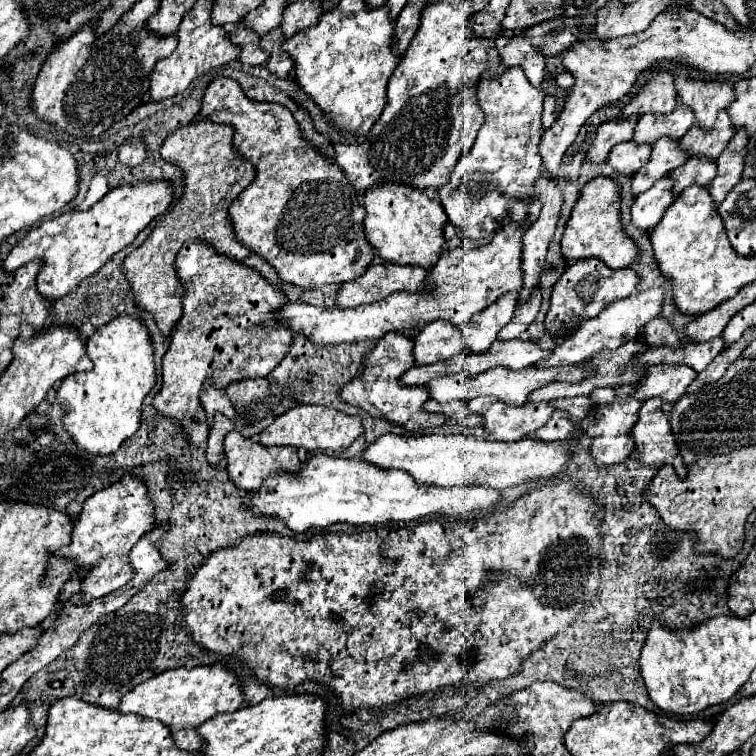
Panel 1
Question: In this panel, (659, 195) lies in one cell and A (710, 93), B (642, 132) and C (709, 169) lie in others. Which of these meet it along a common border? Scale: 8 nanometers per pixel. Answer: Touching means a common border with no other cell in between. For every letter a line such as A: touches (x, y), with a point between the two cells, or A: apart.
A: apart
B: apart
C: touches (673, 185)

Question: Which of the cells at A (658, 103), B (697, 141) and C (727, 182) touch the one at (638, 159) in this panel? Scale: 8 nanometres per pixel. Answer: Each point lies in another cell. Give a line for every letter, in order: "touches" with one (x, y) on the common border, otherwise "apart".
A: apart
B: apart
C: apart

